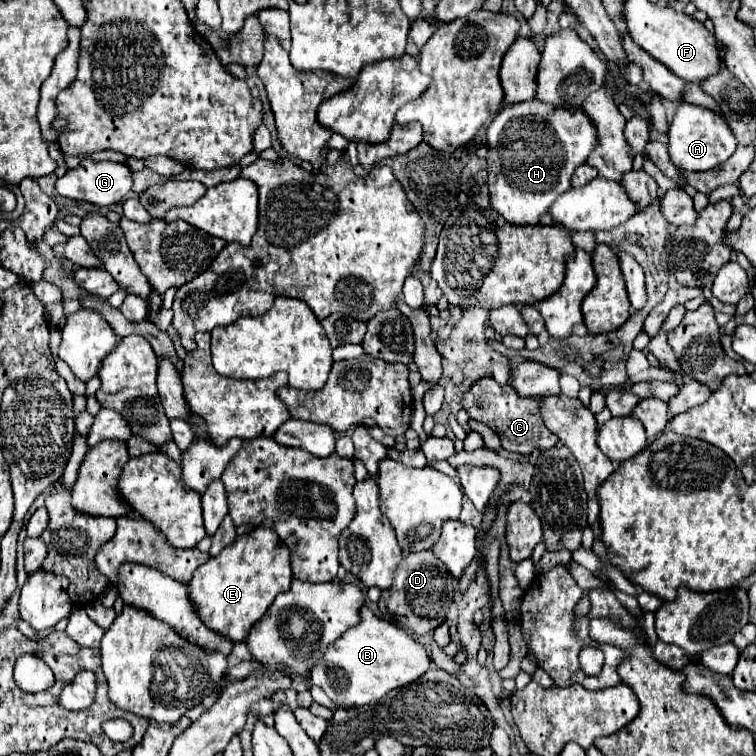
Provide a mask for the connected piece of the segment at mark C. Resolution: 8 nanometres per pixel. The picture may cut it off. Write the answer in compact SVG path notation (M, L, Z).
M481 378L477 384L473 384L473 388L469 392L465 392L465 410L469 412L469 416L477 422L487 424L491 430L497 432L501 446L507 452L519 452L519 454L531 454L531 450L535 446L547 450L553 448L559 438L549 432L545 428L545 424L541 422L541 414L539 414L539 400L541 398L521 398L513 386L499 386L493 378Z

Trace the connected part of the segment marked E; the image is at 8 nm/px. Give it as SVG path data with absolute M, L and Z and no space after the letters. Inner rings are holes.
M265 520L221 550L219 556L201 564L189 582L189 592L199 608L201 620L213 632L237 642L243 640L251 626L267 612L275 596L289 590L291 580L291 550L281 542L273 522Z

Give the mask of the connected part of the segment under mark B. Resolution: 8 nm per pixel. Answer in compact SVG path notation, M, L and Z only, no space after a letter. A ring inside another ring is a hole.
M365 606L361 610L361 622L335 640L323 654L323 660L311 670L311 684L323 688L337 706L363 706L381 700L395 688L415 682L431 668L431 662L423 644L411 638L403 628L377 618ZM329 668L343 672L339 682L331 682Z

